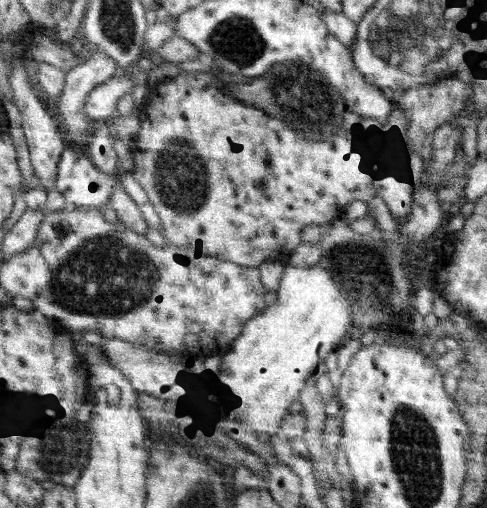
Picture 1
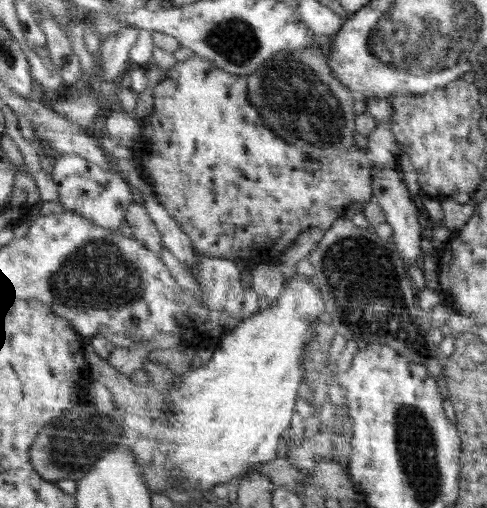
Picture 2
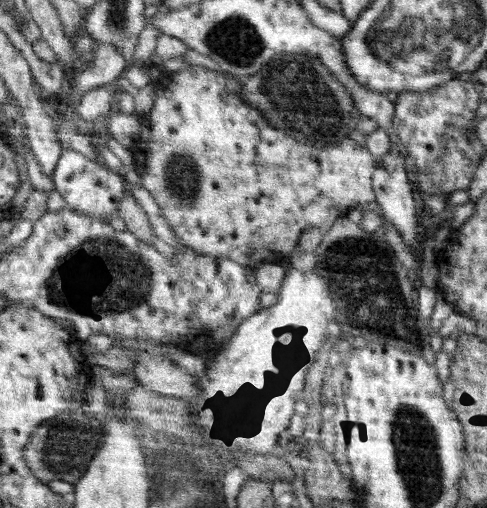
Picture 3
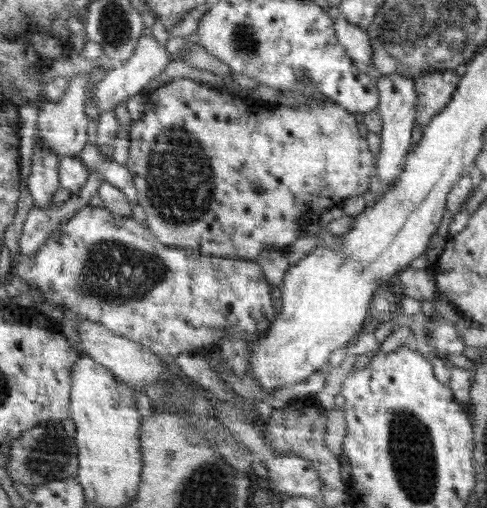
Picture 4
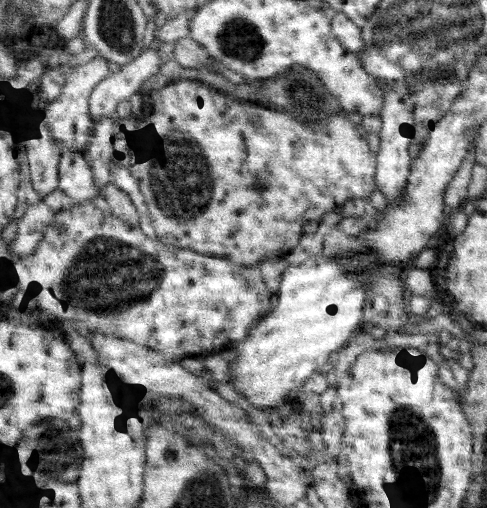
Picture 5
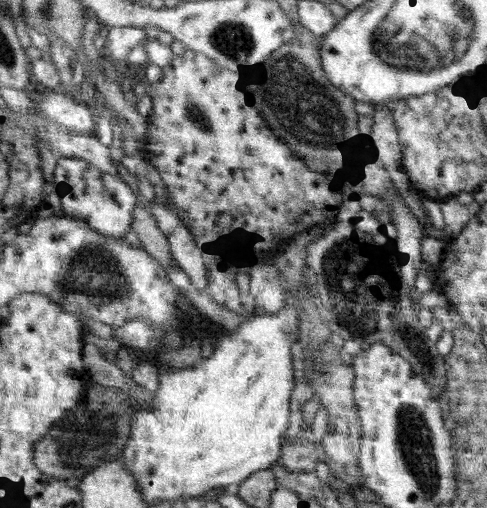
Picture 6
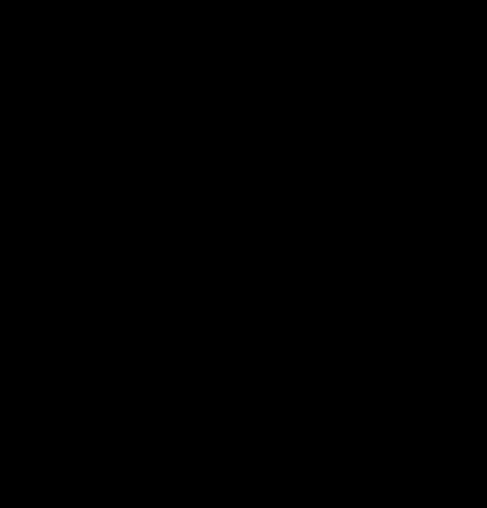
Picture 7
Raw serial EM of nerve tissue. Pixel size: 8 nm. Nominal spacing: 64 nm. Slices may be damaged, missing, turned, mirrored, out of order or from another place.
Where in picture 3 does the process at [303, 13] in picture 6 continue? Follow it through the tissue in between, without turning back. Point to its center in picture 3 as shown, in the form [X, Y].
[337, 25]

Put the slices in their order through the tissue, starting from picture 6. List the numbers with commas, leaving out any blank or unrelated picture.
6, 2, 3, 1, 5, 4

